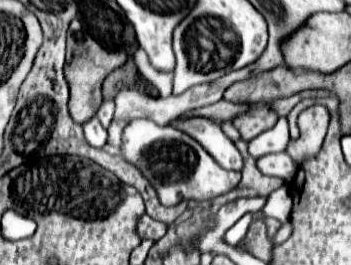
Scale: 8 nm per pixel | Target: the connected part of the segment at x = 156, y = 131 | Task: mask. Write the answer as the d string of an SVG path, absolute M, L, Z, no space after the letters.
M136 118L122 132L122 158L136 166L152 184L160 204L176 206L182 200L212 200L234 190L240 182L240 172L226 170L210 158L210 154L188 134L172 126L158 126L152 120Z

